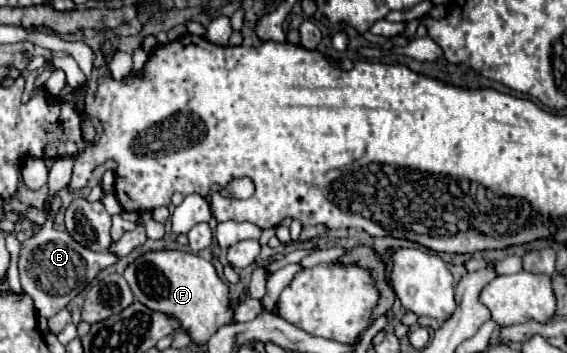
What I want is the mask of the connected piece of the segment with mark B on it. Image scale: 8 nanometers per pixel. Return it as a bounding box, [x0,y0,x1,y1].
[19,225,119,317]

